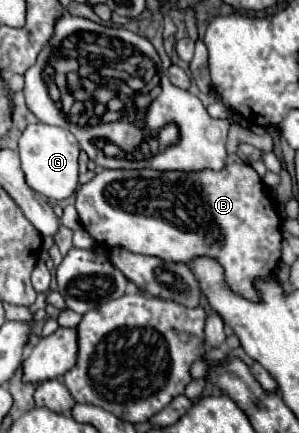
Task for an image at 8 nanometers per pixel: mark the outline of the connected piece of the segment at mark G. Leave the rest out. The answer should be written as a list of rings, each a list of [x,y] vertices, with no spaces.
[[[30,124],[20,140],[18,140],[18,150],[20,150],[20,160],[22,160],[22,170],[26,174],[26,182],[32,190],[38,194],[46,196],[48,200],[60,202],[66,200],[68,196],[74,194],[78,186],[78,140],[74,134],[66,128],[60,126],[50,126],[50,124]]]

